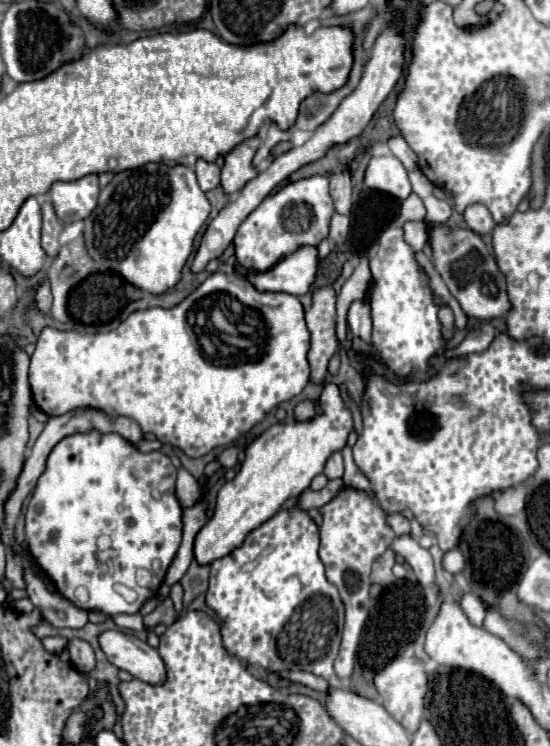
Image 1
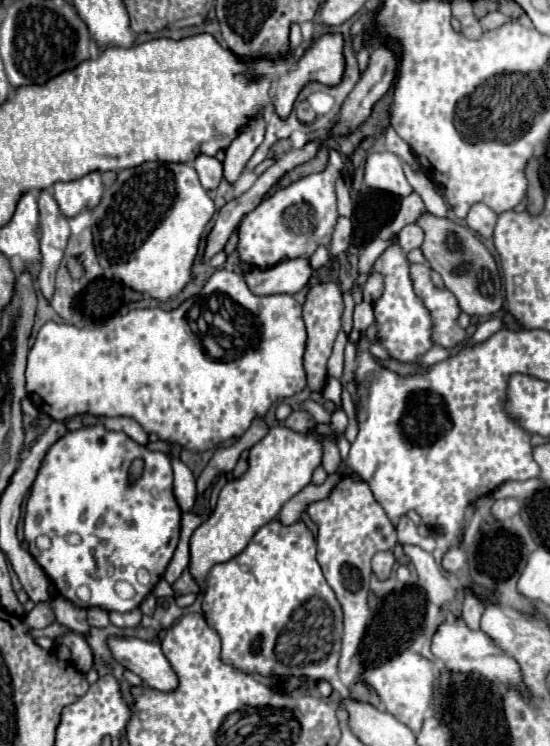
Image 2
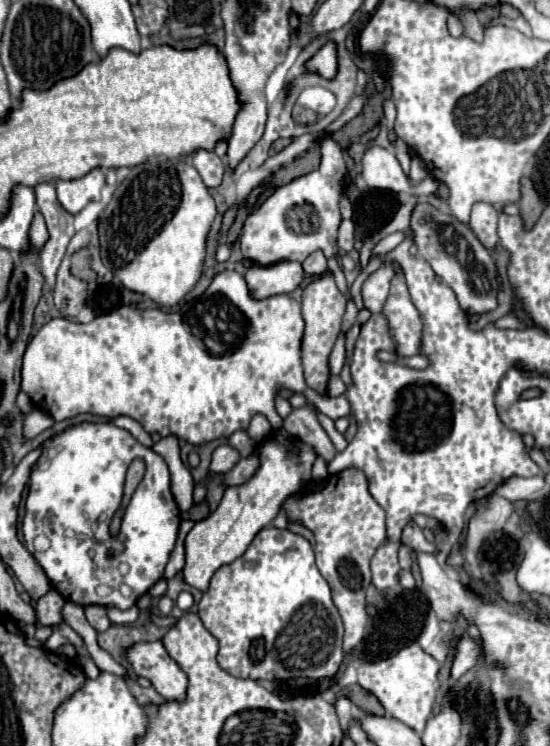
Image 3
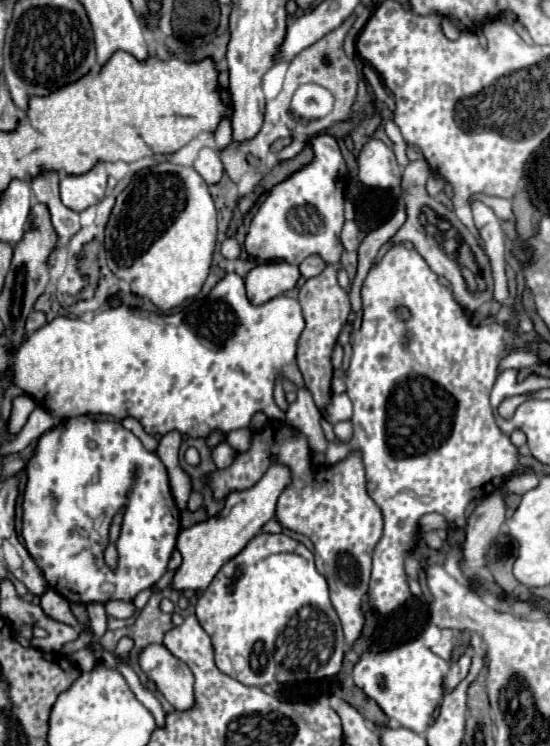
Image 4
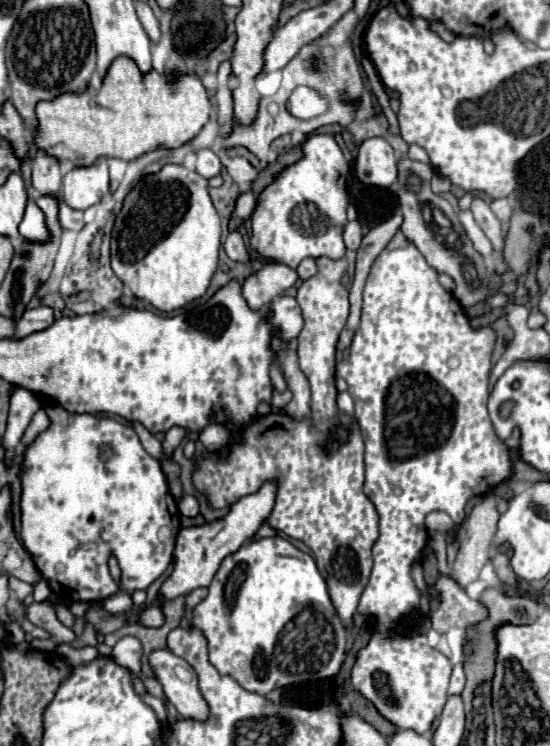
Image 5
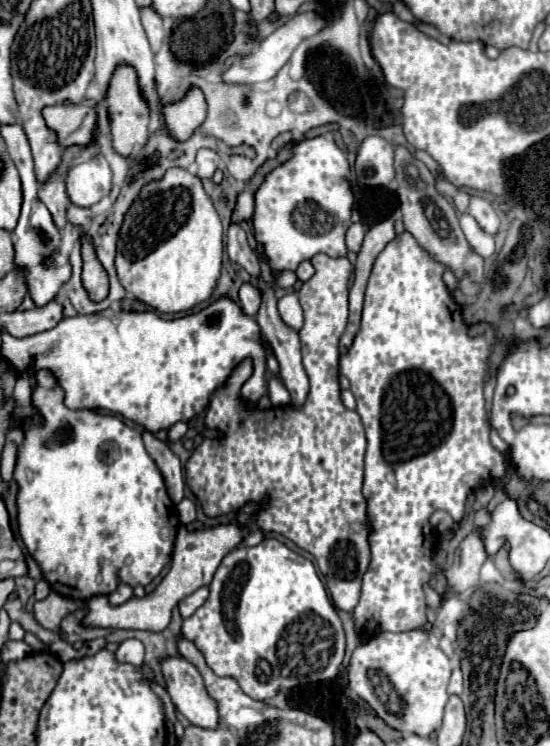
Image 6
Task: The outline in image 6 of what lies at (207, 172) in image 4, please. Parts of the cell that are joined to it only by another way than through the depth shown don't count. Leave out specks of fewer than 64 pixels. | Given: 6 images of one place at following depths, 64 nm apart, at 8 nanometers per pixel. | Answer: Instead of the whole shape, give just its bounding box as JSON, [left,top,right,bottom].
[196,148,220,180]

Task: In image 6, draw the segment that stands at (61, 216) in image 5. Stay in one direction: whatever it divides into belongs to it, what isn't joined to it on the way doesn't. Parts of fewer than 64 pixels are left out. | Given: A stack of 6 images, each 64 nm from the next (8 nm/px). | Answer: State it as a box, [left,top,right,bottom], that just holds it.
[66,206,90,228]

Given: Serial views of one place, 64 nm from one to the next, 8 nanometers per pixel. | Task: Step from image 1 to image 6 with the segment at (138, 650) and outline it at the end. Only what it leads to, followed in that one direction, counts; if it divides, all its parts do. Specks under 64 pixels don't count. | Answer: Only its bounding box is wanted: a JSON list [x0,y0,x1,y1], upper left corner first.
[162,656,216,728]

